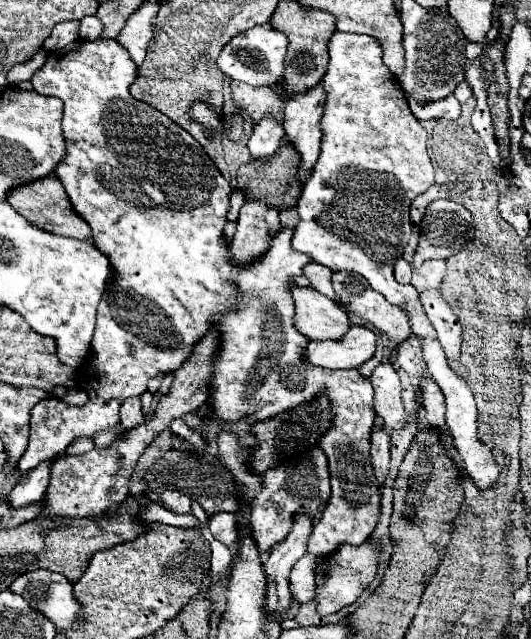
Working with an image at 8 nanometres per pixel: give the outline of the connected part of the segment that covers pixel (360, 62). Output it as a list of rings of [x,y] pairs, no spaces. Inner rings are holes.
[[[334,33],[328,43],[328,51],[330,51],[330,63],[322,79],[322,85],[326,89],[324,117],[322,117],[322,131],[324,131],[322,151],[318,157],[318,163],[314,165],[314,171],[310,173],[310,179],[304,183],[302,195],[296,205],[300,223],[294,229],[292,247],[300,253],[310,255],[316,263],[326,265],[332,271],[352,271],[352,273],[362,275],[374,291],[382,293],[392,305],[402,307],[406,315],[410,315],[412,333],[422,343],[424,363],[428,365],[428,371],[434,383],[444,393],[446,425],[454,439],[454,449],[462,457],[464,471],[480,491],[490,489],[498,481],[500,467],[492,451],[478,439],[476,401],[472,397],[472,391],[468,389],[466,381],[450,369],[450,365],[446,363],[446,357],[436,355],[436,351],[442,351],[442,347],[436,339],[434,327],[430,325],[422,309],[416,289],[412,285],[400,285],[394,279],[394,263],[402,257],[402,251],[410,239],[410,215],[408,215],[410,203],[430,185],[434,185],[434,167],[430,163],[428,149],[426,149],[426,131],[418,123],[418,119],[412,115],[408,101],[402,95],[402,87],[398,79],[382,63],[382,47],[376,39],[368,35],[336,35]]]

